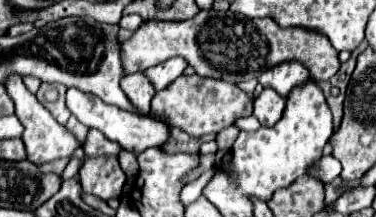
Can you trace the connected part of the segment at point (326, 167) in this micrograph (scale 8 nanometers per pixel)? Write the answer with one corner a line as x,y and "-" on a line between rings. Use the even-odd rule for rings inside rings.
326,154
320,158
320,164
316,166
318,172
316,172
316,178
322,180
324,184
326,182
332,182
338,174
340,174
340,162
332,156
332,154

